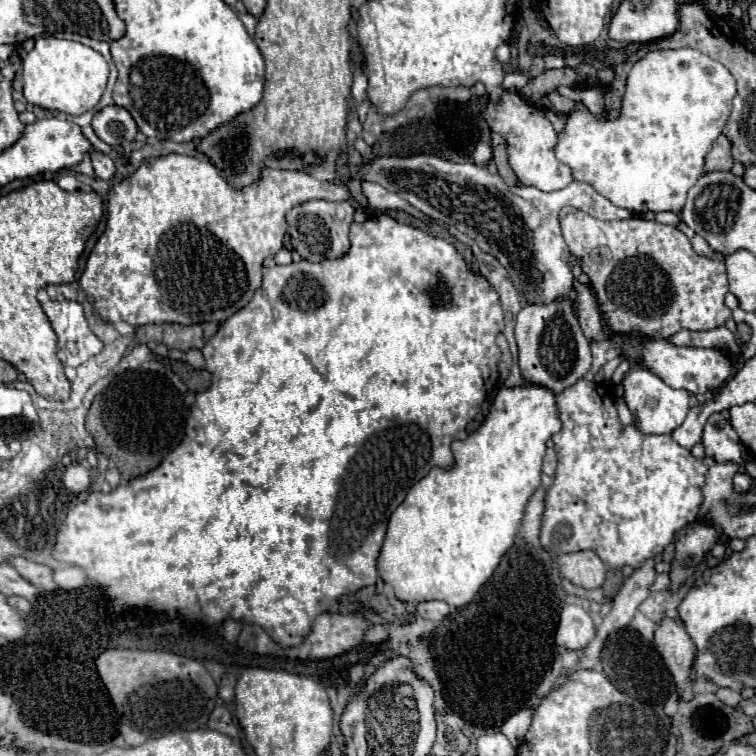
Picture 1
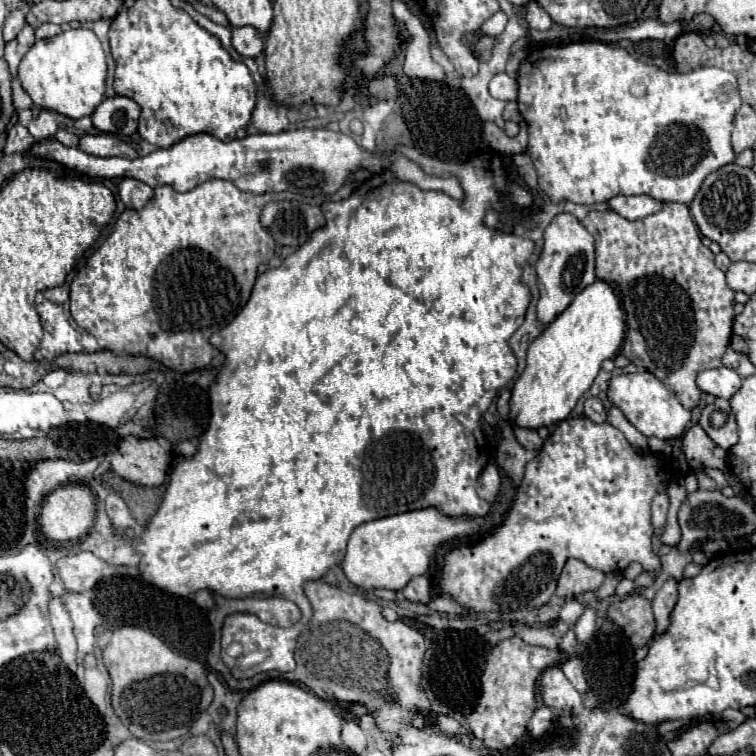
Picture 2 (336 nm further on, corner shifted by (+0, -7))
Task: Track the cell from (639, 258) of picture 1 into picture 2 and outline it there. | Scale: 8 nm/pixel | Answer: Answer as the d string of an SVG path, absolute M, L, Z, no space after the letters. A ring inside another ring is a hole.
M662 203L662 209L640 219L626 221L614 211L590 211L580 221L596 241L596 277L618 289L622 309L626 313L626 337L620 355L636 367L654 373L670 387L686 409L700 403L702 391L696 387L696 373L722 365L722 355L732 335L734 291L728 287L724 271L714 265L714 253L702 245L700 231L682 203Z

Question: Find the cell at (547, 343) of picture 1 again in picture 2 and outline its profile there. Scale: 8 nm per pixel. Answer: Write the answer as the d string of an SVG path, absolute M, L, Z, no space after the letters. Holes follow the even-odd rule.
M560 213L544 231L544 247L534 265L536 269L536 285L540 291L536 315L538 321L546 327L558 315L562 315L574 297L588 285L596 281L594 275L594 239L592 235L580 225L580 221L568 213Z

